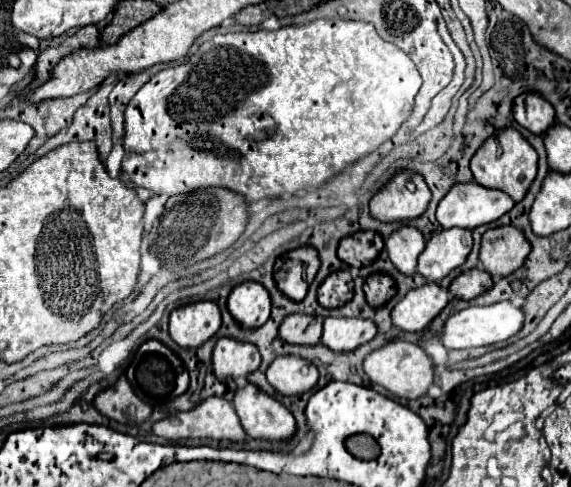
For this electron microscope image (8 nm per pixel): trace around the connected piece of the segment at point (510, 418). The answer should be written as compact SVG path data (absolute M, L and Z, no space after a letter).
M511 410L511 412L499 412L499 414L495 414L495 418L493 418L493 422L491 422L491 426L487 426L491 428L498 428L498 432L503 432L505 428L509 428L511 424L515 424L515 422L519 422L519 420L523 420L524 416L521 412L515 412L515 410Z

